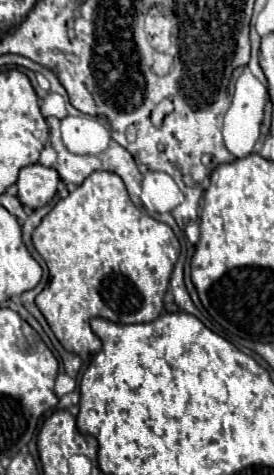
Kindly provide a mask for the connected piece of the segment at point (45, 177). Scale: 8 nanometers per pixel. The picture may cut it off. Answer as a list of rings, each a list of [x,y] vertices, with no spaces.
[[[31,164],[21,168],[17,180],[17,198],[23,206],[41,208],[51,202],[57,194],[57,182],[60,177],[53,168],[45,168],[43,164]]]

